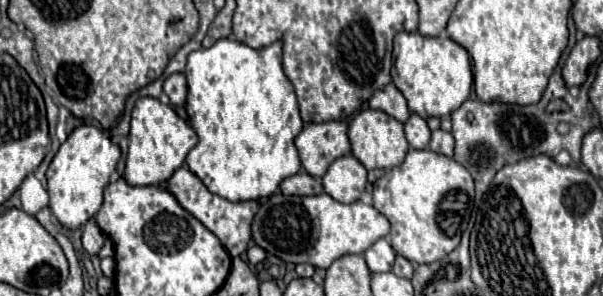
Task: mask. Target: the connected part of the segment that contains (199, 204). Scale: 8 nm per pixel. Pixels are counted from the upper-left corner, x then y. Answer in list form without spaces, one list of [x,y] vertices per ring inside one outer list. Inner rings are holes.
[[[181,166],[167,182],[167,188],[175,194],[175,198],[179,200],[179,204],[191,212],[207,230],[211,230],[219,240],[221,244],[227,248],[227,252],[231,256],[239,256],[247,250],[249,246],[249,240],[251,240],[251,222],[253,222],[253,216],[255,212],[259,210],[259,204],[257,200],[247,200],[247,202],[229,202],[217,194],[211,194],[207,190],[207,186],[187,168],[187,166]]]

